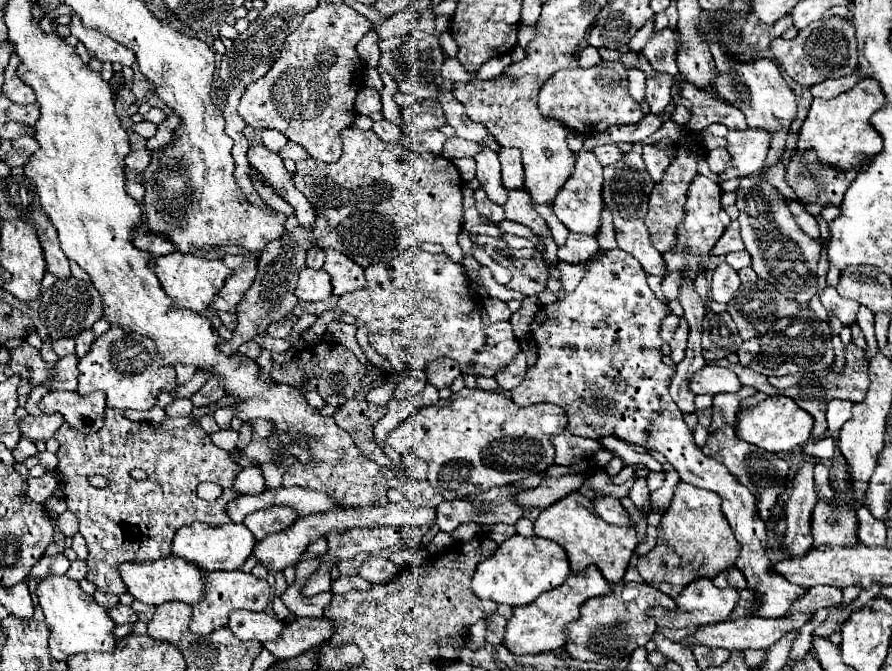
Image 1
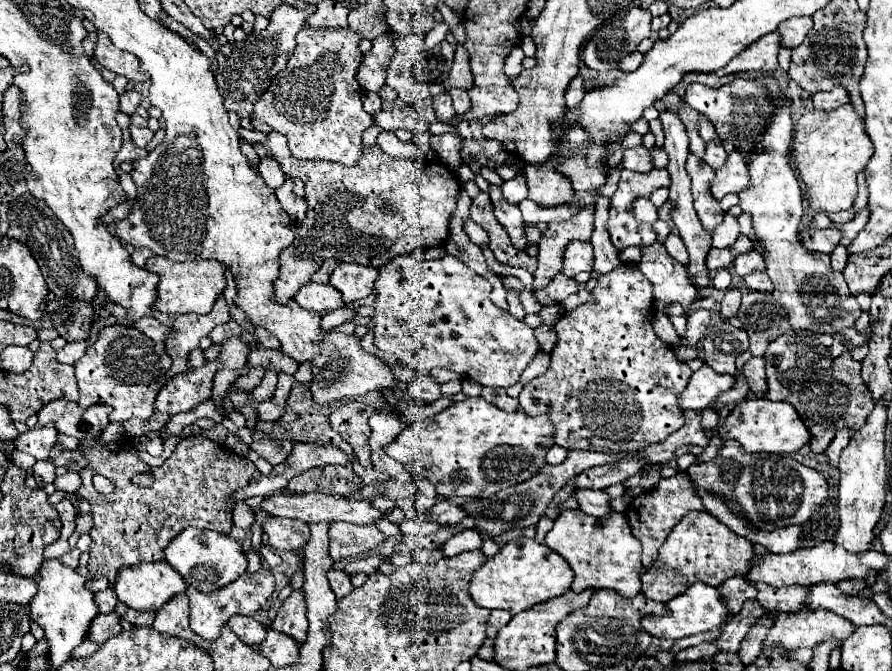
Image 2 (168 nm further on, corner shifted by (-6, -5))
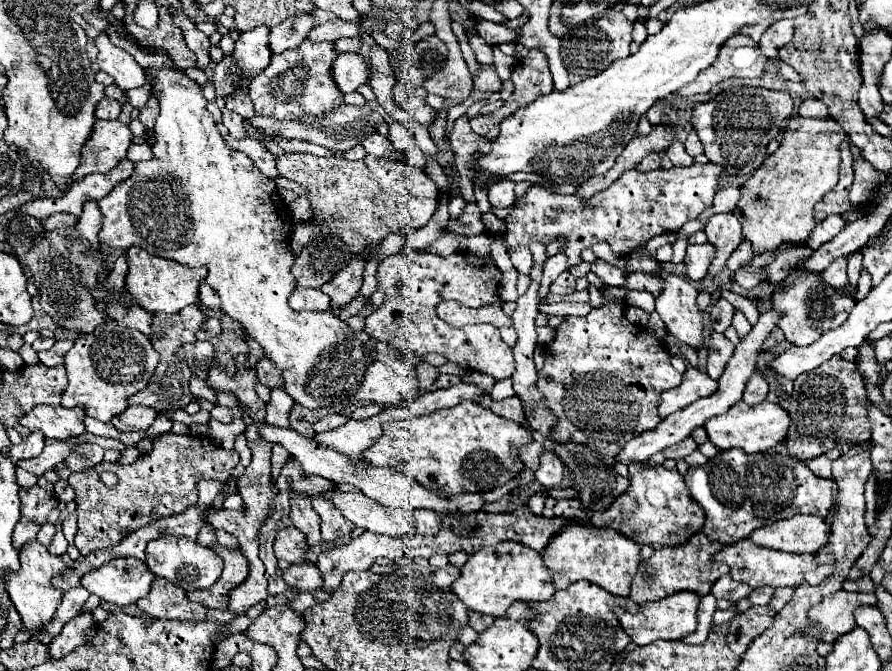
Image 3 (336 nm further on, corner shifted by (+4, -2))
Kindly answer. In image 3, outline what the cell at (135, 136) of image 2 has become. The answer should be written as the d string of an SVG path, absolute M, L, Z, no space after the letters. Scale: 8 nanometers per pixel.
M97 120L93 136L87 148L83 148L81 168L77 168L77 180L91 172L109 172L119 160L127 156L127 148L133 144L133 134L127 124L119 120Z

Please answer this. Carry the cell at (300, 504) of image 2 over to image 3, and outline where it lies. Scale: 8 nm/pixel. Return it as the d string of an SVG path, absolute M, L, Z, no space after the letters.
M331 490L323 494L325 500L335 504L341 514L353 522L355 526L367 532L379 532L389 536L415 534L413 512L403 508L385 508L375 500L369 500L365 494L345 494L339 490Z

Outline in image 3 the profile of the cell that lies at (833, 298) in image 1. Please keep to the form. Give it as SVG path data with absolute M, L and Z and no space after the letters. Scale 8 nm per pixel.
M799 260L795 266L791 266L787 278L783 280L783 290L775 290L771 294L773 310L783 314L777 326L783 330L785 338L795 346L809 346L817 338L821 338L823 332L841 326L847 320L851 308L855 306L855 300L851 296L837 288L831 288L823 282L819 272L807 272L803 264L805 260Z

